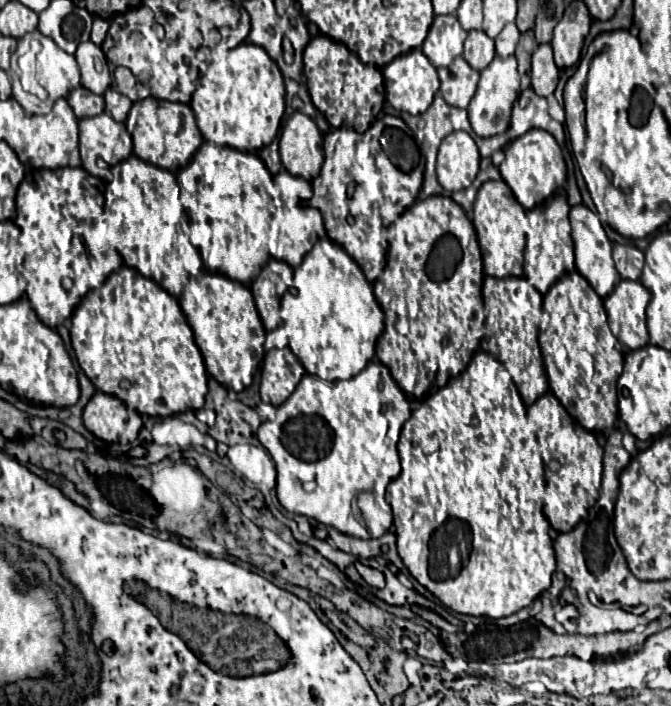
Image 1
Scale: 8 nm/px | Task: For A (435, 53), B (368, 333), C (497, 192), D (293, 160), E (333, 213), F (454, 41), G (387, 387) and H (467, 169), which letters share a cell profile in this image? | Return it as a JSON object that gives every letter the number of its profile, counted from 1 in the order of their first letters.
{"A":1,"B":2,"C":3,"D":4,"E":5,"F":1,"G":6,"H":7}

